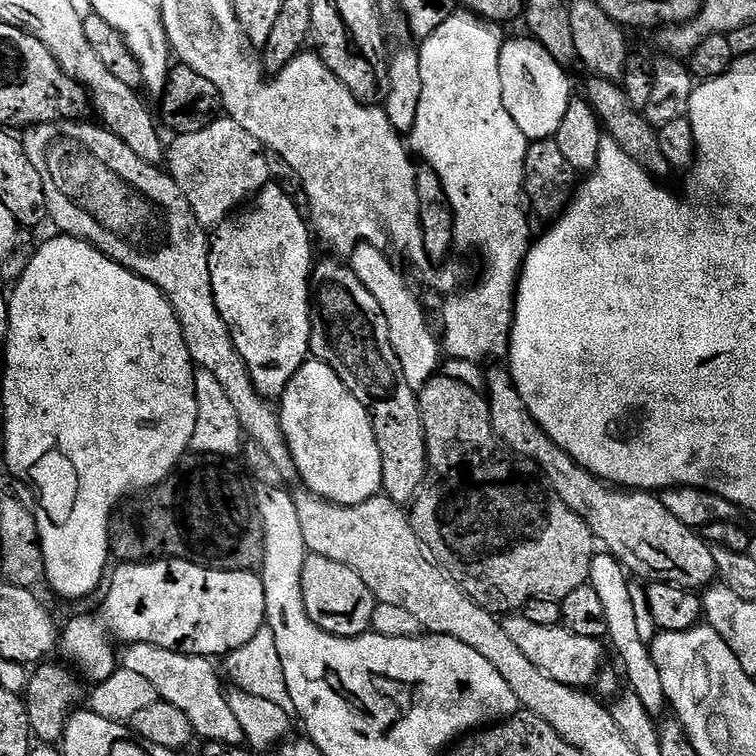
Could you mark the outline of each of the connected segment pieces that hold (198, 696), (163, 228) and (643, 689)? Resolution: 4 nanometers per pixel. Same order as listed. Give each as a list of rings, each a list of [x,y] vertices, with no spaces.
[[[130,644],[123,649],[122,666],[126,670],[146,678],[158,690],[160,700],[178,707],[190,720],[190,726],[201,741],[214,744],[245,743],[242,725],[230,710],[225,689],[220,689],[220,676],[211,659],[202,656],[187,656],[181,652],[162,650],[149,644]]]
[[[61,122],[58,124],[40,124],[23,133],[24,149],[34,162],[34,170],[42,174],[42,186],[46,190],[48,215],[51,223],[56,223],[61,233],[72,236],[76,240],[86,240],[105,256],[129,268],[135,276],[150,281],[168,300],[168,305],[180,323],[182,338],[190,350],[193,365],[199,371],[214,374],[222,390],[226,390],[226,398],[230,398],[234,411],[238,414],[238,422],[242,426],[245,437],[257,448],[261,448],[269,462],[274,466],[281,481],[295,481],[296,463],[292,457],[290,446],[284,437],[280,425],[280,413],[272,408],[269,401],[254,386],[250,378],[250,370],[246,370],[246,362],[242,354],[234,346],[234,338],[214,302],[214,290],[210,278],[210,236],[205,228],[194,218],[194,210],[190,210],[190,202],[186,202],[186,194],[174,182],[163,167],[147,164],[107,128],[99,123]]]
[[[598,554],[592,560],[592,575],[590,583],[602,601],[602,606],[606,609],[606,626],[608,627],[607,639],[612,640],[612,648],[620,655],[620,660],[624,663],[623,675],[626,677],[627,687],[642,701],[642,706],[653,718],[660,718],[665,715],[669,707],[666,698],[666,690],[662,690],[662,674],[658,674],[658,666],[654,666],[654,658],[649,641],[640,637],[640,620],[636,617],[636,604],[632,601],[632,592],[624,588],[624,576],[626,569],[620,561],[607,554]]]

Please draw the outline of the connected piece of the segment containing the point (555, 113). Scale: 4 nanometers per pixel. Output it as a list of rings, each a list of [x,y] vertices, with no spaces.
[[[505,39],[500,51],[502,102],[506,102],[510,118],[514,118],[518,130],[522,130],[522,134],[530,142],[551,140],[555,137],[558,126],[562,126],[566,106],[570,106],[574,98],[572,84],[568,81],[567,74],[566,68],[560,65],[536,39]]]

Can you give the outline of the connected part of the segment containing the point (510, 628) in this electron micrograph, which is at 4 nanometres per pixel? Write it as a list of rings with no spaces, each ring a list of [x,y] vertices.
[[[516,614],[505,619],[503,626],[506,634],[510,634],[514,646],[518,646],[518,650],[522,650],[522,654],[526,654],[526,658],[530,658],[530,662],[534,662],[534,666],[538,666],[538,670],[542,670],[550,678],[568,684],[572,688],[584,690],[595,685],[605,667],[605,645],[599,640],[582,638],[563,626],[555,628],[534,626],[534,622],[530,622],[523,614]]]

